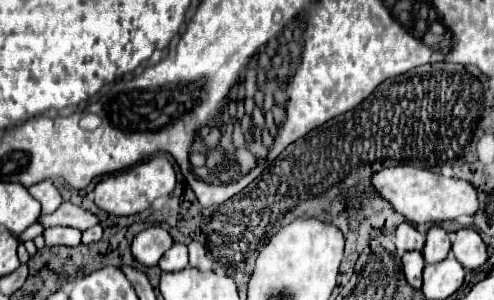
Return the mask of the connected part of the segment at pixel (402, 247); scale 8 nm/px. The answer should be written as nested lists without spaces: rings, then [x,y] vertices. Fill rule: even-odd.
[[[403,222],[397,226],[395,230],[395,246],[399,250],[399,254],[405,254],[409,250],[423,250],[423,244],[425,244],[425,234],[409,224],[409,222]]]

